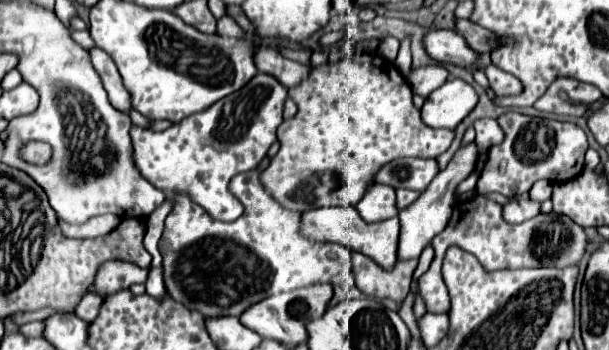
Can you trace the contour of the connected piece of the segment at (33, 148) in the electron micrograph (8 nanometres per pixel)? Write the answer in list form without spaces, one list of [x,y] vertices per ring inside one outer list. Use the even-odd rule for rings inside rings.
[[[26,142],[26,162],[46,164],[50,160],[50,148],[46,142]]]

